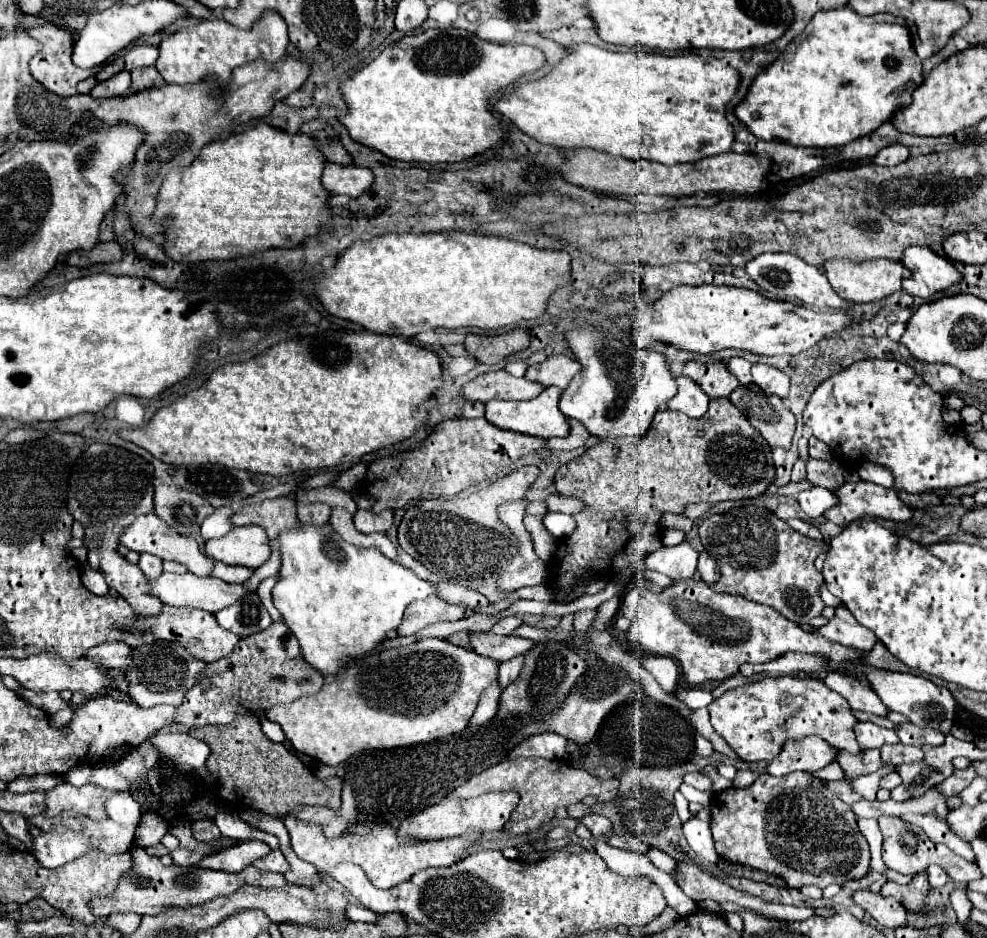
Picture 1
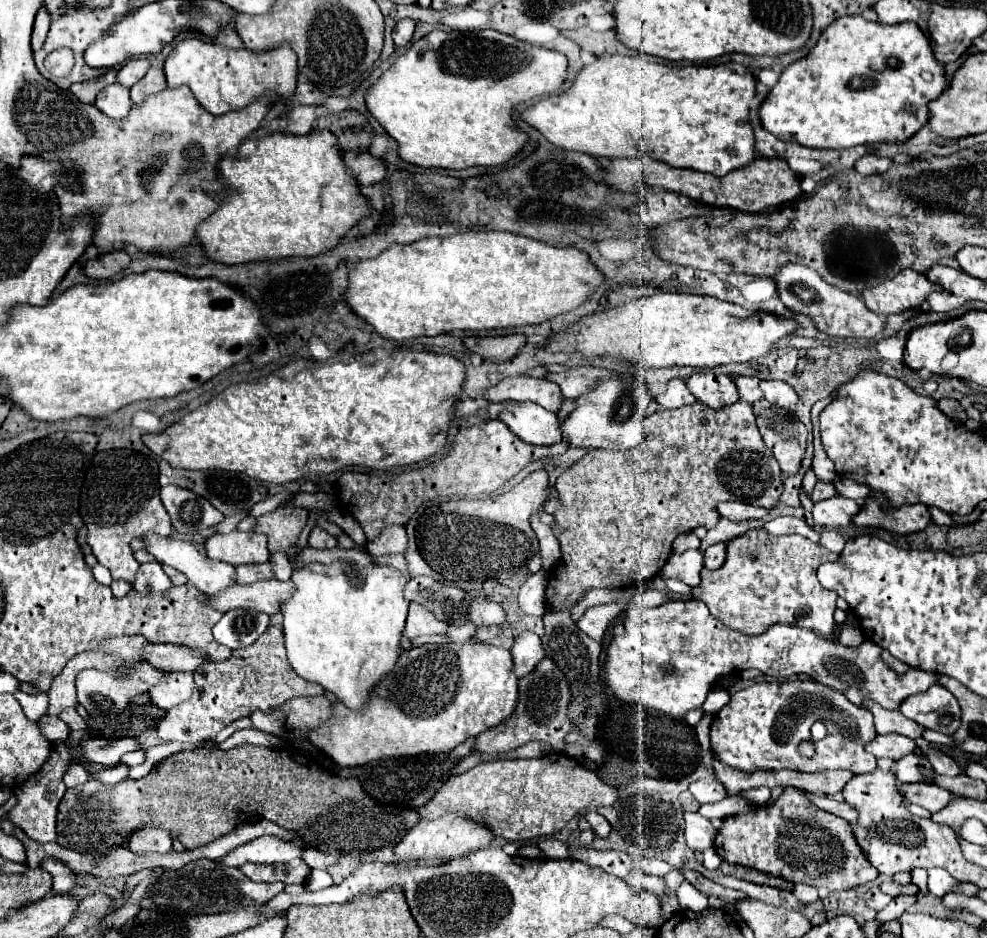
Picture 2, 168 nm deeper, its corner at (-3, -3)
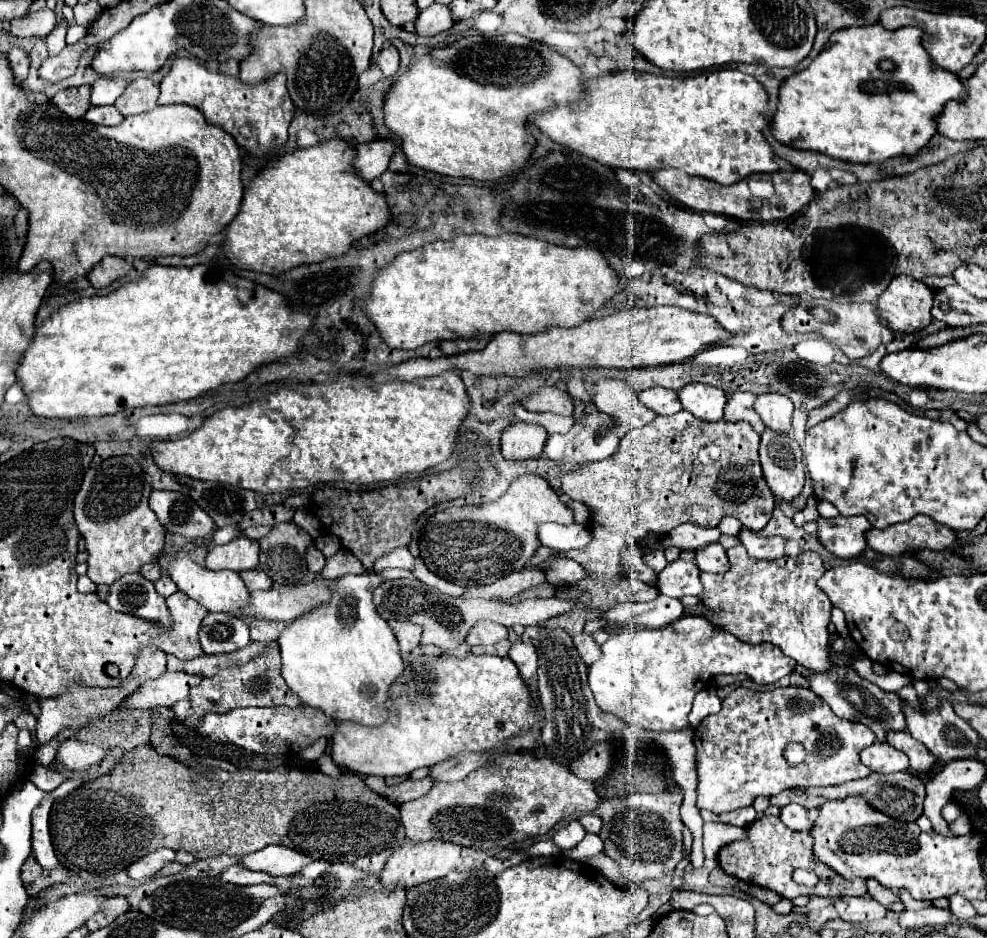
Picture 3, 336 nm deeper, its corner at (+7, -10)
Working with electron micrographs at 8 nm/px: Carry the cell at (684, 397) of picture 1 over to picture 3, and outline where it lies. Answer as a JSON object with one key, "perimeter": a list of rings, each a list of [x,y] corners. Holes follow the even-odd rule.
{"perimeter":[[[652,387],[640,393],[640,401],[656,411],[658,415],[674,415],[676,411],[682,411],[680,399],[672,389],[664,389],[664,387]]]}

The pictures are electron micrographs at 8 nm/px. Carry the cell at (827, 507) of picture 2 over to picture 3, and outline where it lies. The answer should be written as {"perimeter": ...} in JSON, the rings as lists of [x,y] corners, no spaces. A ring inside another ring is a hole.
{"perimeter":[[[836,517],[836,521],[818,521],[818,541],[836,557],[852,559],[868,547],[866,533],[872,529],[866,517]]]}

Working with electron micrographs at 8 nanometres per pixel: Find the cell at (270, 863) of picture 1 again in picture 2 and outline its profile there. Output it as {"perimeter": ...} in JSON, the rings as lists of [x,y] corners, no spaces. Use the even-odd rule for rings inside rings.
{"perimeter":[[[290,860],[286,864],[246,864],[240,870],[256,882],[284,882],[284,884],[304,884],[310,868],[304,860]]]}

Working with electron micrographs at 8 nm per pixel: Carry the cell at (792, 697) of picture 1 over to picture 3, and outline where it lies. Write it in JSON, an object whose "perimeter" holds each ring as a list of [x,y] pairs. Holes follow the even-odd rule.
{"perimeter":[[[736,687],[726,699],[722,709],[708,715],[694,731],[696,745],[696,769],[698,769],[698,809],[710,809],[716,815],[750,807],[758,795],[772,797],[784,789],[796,787],[830,787],[852,779],[866,777],[868,767],[860,761],[860,751],[876,741],[872,729],[860,723],[850,723],[836,717],[828,703],[824,703],[812,689],[804,687],[776,687],[770,691],[754,691]],[[788,743],[800,743],[806,749],[806,759],[800,765],[790,765],[784,757]]]}

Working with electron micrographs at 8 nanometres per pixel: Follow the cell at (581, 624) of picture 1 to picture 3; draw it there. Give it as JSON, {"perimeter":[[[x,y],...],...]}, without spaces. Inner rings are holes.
{"perimeter":[[[580,633],[580,635],[576,635],[574,637],[574,647],[578,649],[578,653],[580,653],[580,657],[582,657],[582,661],[590,667],[596,659],[600,659],[600,645],[590,637],[590,635],[586,635],[586,633]]]}

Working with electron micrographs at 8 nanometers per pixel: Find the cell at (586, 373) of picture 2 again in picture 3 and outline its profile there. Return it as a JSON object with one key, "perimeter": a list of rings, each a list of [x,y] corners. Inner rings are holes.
{"perimeter":[[[600,379],[592,389],[592,403],[598,411],[608,413],[620,423],[626,423],[630,429],[644,427],[654,421],[658,415],[644,407],[638,399],[638,393],[620,379]]]}

